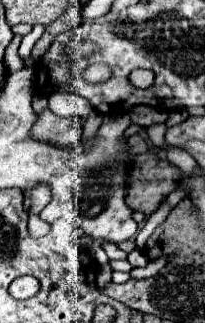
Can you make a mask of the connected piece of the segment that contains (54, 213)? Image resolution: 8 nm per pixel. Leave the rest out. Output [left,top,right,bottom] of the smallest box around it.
[39,201,61,223]

